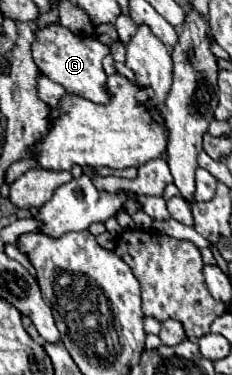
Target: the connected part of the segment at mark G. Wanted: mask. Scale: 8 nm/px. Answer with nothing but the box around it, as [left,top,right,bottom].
[32,26,110,104]

